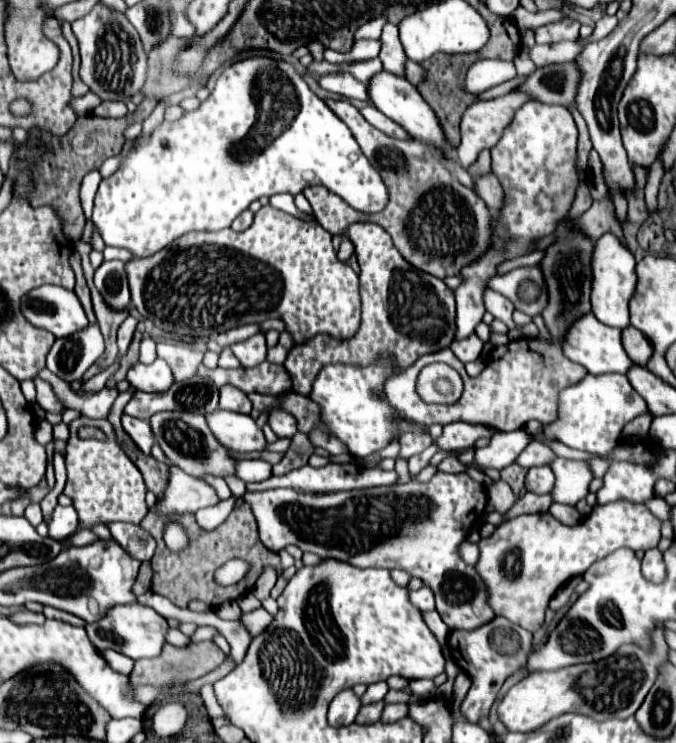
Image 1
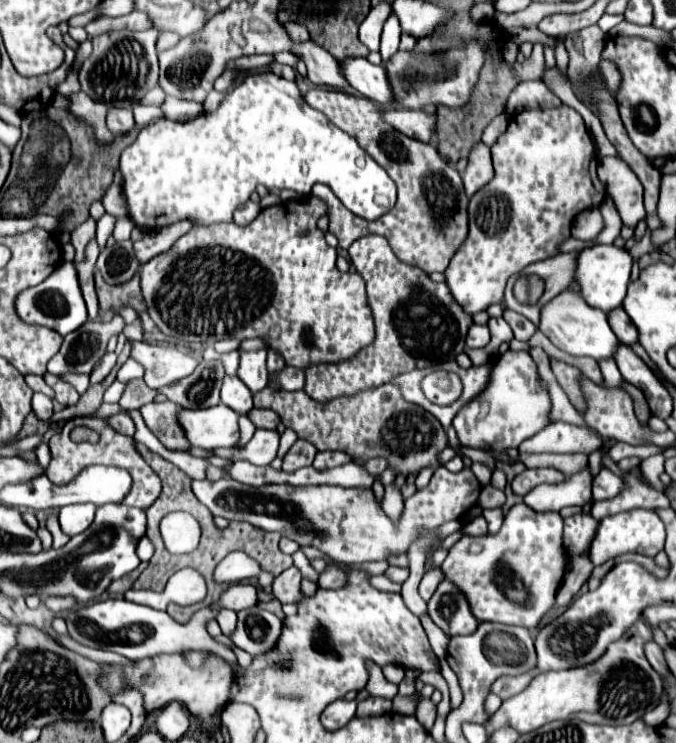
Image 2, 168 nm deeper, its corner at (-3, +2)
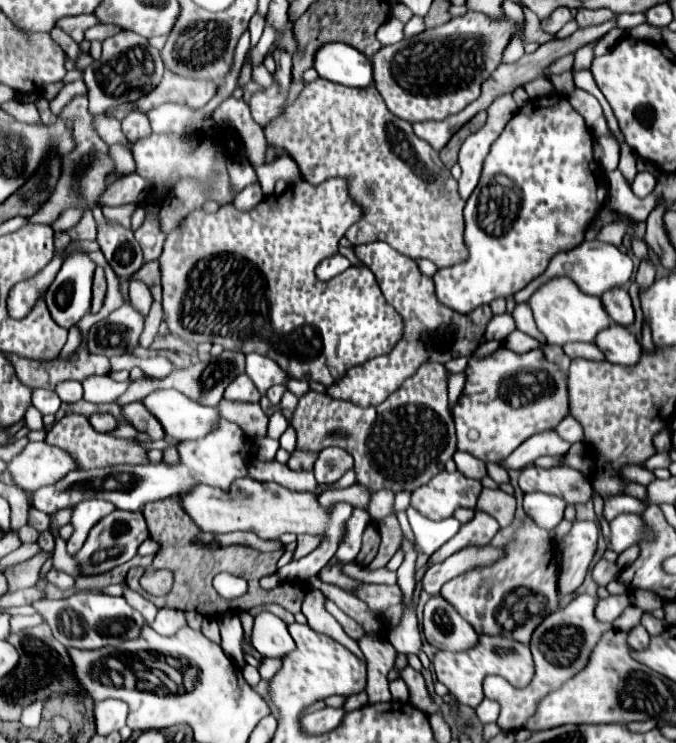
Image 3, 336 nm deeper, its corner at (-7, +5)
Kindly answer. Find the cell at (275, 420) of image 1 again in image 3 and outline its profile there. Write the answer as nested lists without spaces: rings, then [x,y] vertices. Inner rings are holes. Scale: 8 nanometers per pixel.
[[[223,398],[221,404],[217,404],[217,410],[219,410],[221,418],[239,424],[253,438],[265,436],[265,432],[267,432],[267,416],[259,404],[231,402],[231,400]]]

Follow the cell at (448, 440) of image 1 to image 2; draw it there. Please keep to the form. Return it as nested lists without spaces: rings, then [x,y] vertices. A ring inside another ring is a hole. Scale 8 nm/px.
[[[507,351],[493,367],[489,387],[453,419],[457,439],[465,447],[505,451],[541,431],[549,423],[549,393],[537,383],[537,365],[527,351]]]

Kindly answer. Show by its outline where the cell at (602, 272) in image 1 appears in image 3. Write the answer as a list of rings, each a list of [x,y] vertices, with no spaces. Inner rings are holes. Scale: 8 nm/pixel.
[[[585,240],[569,252],[559,252],[549,262],[549,268],[545,270],[545,274],[539,276],[539,280],[543,284],[555,276],[569,276],[583,292],[593,294],[593,296],[601,296],[605,290],[609,290],[613,286],[623,286],[625,282],[629,282],[631,274],[633,274],[633,262],[625,252],[621,252],[619,248],[615,248],[613,244],[607,244],[607,242]]]

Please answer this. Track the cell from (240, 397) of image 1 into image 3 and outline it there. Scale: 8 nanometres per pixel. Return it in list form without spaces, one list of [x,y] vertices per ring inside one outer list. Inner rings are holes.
[[[239,374],[225,390],[227,400],[239,400],[239,402],[259,402],[261,392],[255,388],[255,384],[249,380],[247,374]]]

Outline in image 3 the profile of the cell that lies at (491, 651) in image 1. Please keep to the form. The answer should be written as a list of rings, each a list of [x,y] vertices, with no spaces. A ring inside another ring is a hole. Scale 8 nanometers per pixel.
[[[479,636],[479,642],[475,648],[467,652],[437,652],[433,658],[433,670],[437,674],[437,680],[445,684],[455,700],[459,704],[477,708],[483,702],[483,678],[489,674],[501,674],[503,678],[511,680],[513,686],[521,688],[527,686],[533,678],[533,658],[527,644],[519,644],[515,640],[503,638],[503,636]]]

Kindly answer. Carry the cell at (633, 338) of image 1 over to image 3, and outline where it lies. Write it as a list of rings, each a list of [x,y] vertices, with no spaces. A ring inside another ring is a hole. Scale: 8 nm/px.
[[[609,288],[609,292],[605,292],[601,300],[603,300],[603,308],[607,310],[613,322],[621,326],[631,326],[635,322],[635,310],[627,288]]]

